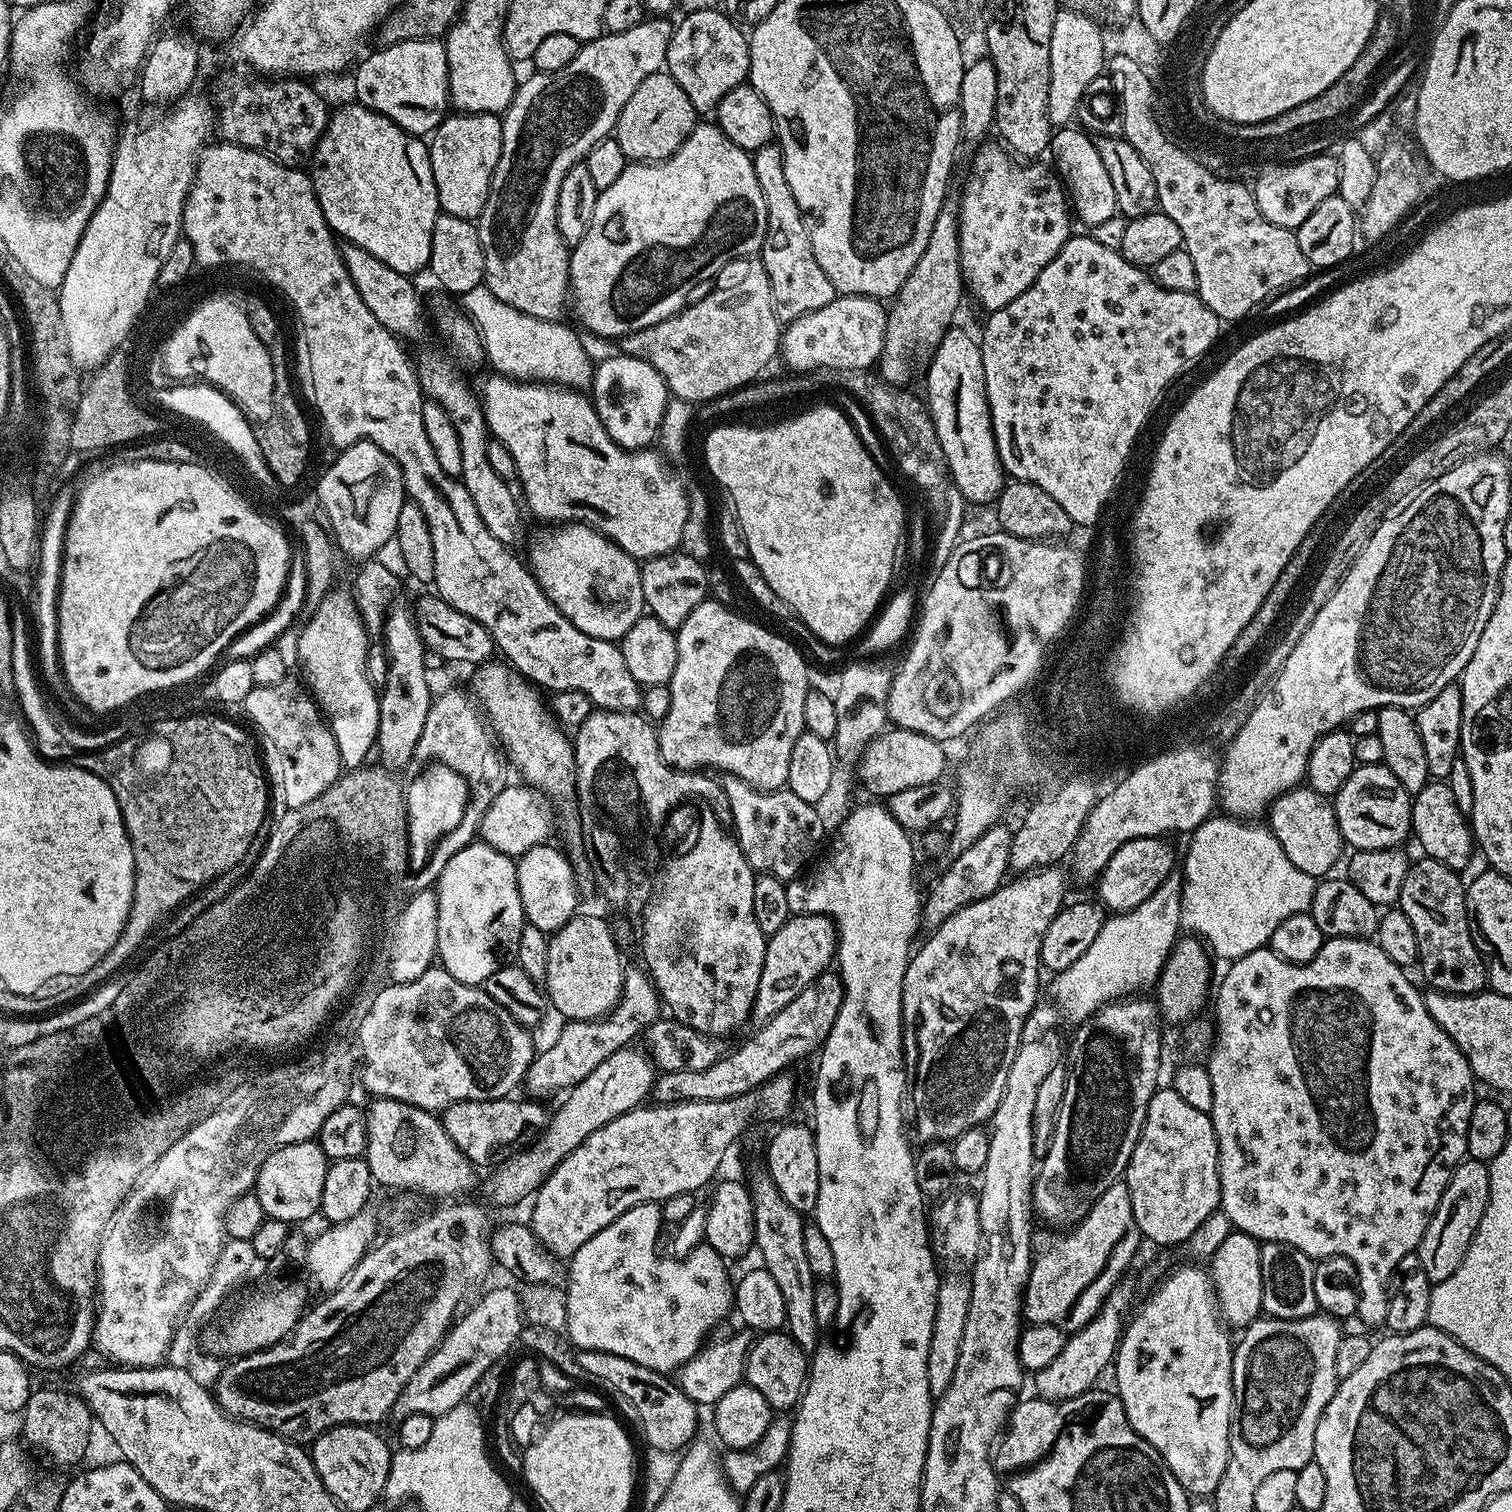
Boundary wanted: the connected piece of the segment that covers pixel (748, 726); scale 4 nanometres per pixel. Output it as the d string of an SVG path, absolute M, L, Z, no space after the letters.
M715 598L703 600L691 612L690 618L686 618L686 622L682 622L682 626L676 632L678 662L674 666L672 680L667 684L670 690L670 710L666 714L666 718L659 721L658 724L660 753L665 764L681 770L717 768L720 774L742 778L750 787L758 788L761 792L775 792L787 785L790 774L790 750L794 750L794 742L798 742L798 738L804 733L802 709L806 703L806 694L810 691L810 684L808 684L809 661L806 659L805 653L787 635L784 636L779 636L778 633L771 632L770 629L763 628L762 625L755 624L754 621L747 620L746 617L739 616L736 612L731 612L726 605L719 604Z

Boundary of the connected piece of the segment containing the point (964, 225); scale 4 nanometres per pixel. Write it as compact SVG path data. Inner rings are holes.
M984 142L975 149L976 157L972 160L972 165L968 168L968 177L964 180L964 189L960 192L960 204L956 208L956 217L958 218L958 246L960 247L960 270L964 275L964 287L969 297L973 296L982 307L985 313L991 314L1002 310L1002 306L1010 306L1010 302L1014 302L1014 298L1018 298L1018 294L1022 294L1034 282L1034 278L1038 278L1038 274L1042 274L1042 270L1046 270L1046 266L1050 266L1050 262L1058 254L1058 250L1062 250L1062 246L1068 241L1068 237L1073 235L1074 225L1073 217L1070 215L1070 201L1066 195L1066 189L1057 173L1051 167L1048 168L1044 162L1028 162L1023 168L1023 163L1014 162L1013 157L999 143L988 144Z

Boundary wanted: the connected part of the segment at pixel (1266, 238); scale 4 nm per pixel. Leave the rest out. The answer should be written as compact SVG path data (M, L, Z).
M1113 55L1112 60L1109 59L1106 64L1107 75L1112 77L1112 81L1116 84L1116 91L1120 94L1120 113L1122 114L1122 126L1124 127L1122 136L1123 139L1130 142L1130 146L1134 146L1134 150L1138 150L1138 154L1142 154L1142 158L1146 162L1146 166L1150 166L1150 174L1154 174L1154 186L1156 187L1156 203L1159 211L1164 212L1178 225L1178 230L1182 234L1184 239L1182 247L1190 254L1190 259L1194 262L1198 273L1198 286L1195 293L1199 296L1206 306L1210 306L1210 310L1220 319L1222 322L1228 322L1228 320L1240 320L1247 312L1252 312L1256 307L1263 305L1265 301L1269 299L1273 294L1279 293L1281 290L1291 289L1293 286L1299 285L1299 280L1304 280L1310 273L1310 265L1306 254L1302 254L1302 249L1298 246L1298 238L1295 231L1290 228L1283 228L1282 226L1274 226L1274 222L1266 222L1266 218L1262 218L1262 214L1258 210L1258 202L1254 195L1253 189L1248 188L1244 184L1239 184L1236 180L1223 180L1218 176L1213 169L1208 168L1206 165L1202 165L1195 160L1193 155L1189 155L1184 148L1174 141L1170 140L1166 133L1159 126L1155 116L1153 116L1153 97L1154 97L1154 80L1153 77L1148 76L1143 72L1141 66L1138 66L1133 59L1126 58L1122 55Z

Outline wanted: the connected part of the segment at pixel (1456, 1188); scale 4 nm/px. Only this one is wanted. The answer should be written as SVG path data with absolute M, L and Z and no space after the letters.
M1465 1158L1452 1171L1450 1182L1426 1226L1426 1234L1422 1238L1418 1255L1422 1262L1422 1270L1431 1280L1445 1280L1458 1270L1474 1234L1478 1230L1478 1222L1482 1222L1482 1214L1488 1205L1490 1194L1490 1174L1488 1164L1480 1160Z

